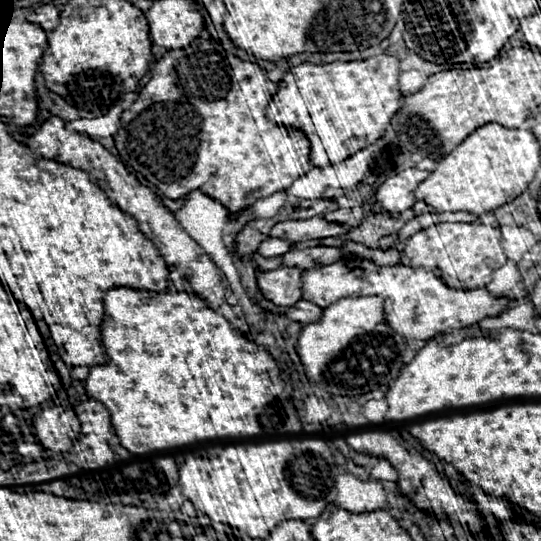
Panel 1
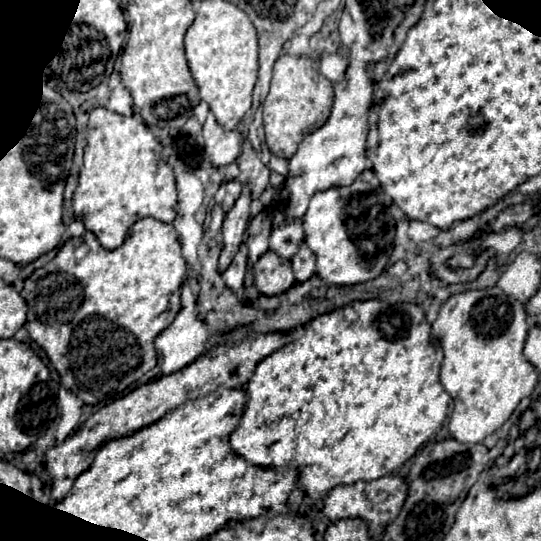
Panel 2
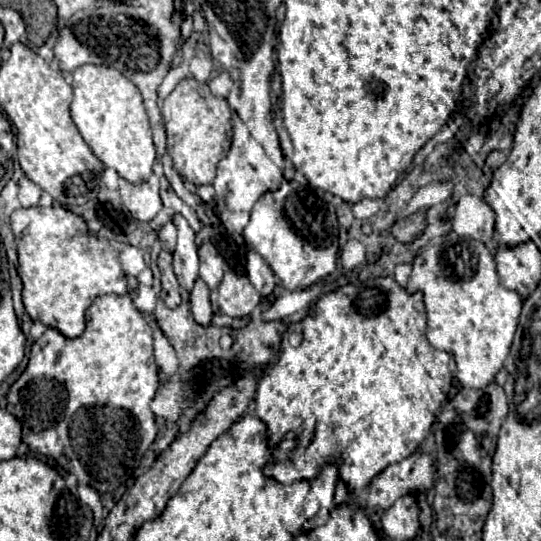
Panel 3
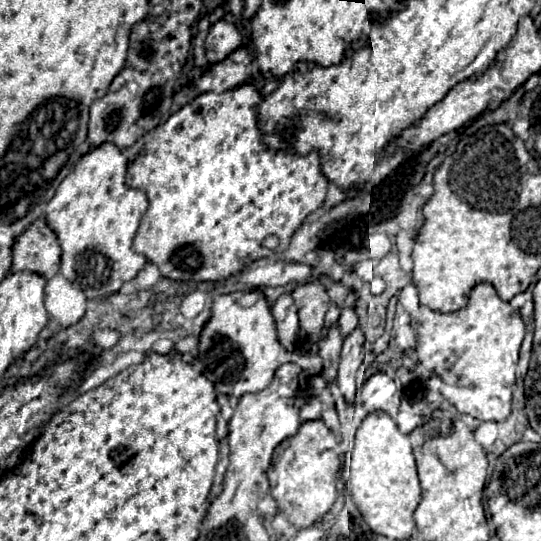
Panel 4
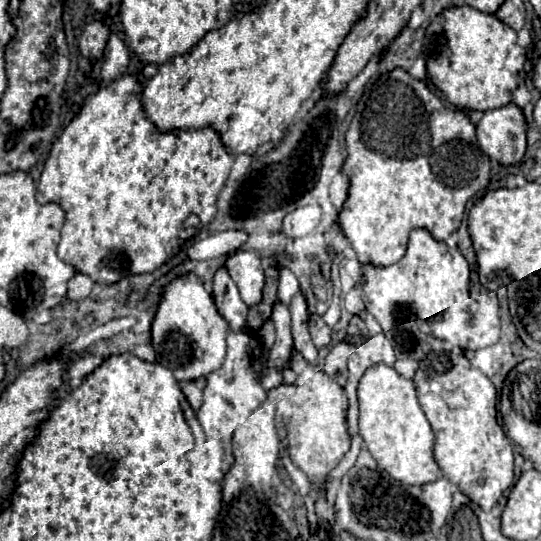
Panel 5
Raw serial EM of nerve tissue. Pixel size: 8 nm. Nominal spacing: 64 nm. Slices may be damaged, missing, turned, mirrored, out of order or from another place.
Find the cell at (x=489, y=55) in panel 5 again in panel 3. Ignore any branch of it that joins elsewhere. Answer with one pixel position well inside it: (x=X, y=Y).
(x=23, y=508)

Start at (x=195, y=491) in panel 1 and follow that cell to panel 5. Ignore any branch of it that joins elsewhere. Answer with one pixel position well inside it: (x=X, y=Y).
(x=14, y=242)

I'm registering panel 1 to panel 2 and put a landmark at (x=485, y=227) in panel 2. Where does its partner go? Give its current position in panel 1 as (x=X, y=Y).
(x=395, y=438)

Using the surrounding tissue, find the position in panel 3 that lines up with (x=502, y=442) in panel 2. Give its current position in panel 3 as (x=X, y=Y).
(x=513, y=379)

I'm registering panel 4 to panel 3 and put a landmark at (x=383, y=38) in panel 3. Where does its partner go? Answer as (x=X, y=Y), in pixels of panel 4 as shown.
(x=100, y=501)

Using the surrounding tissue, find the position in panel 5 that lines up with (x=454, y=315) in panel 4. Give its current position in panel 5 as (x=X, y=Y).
(x=395, y=267)

